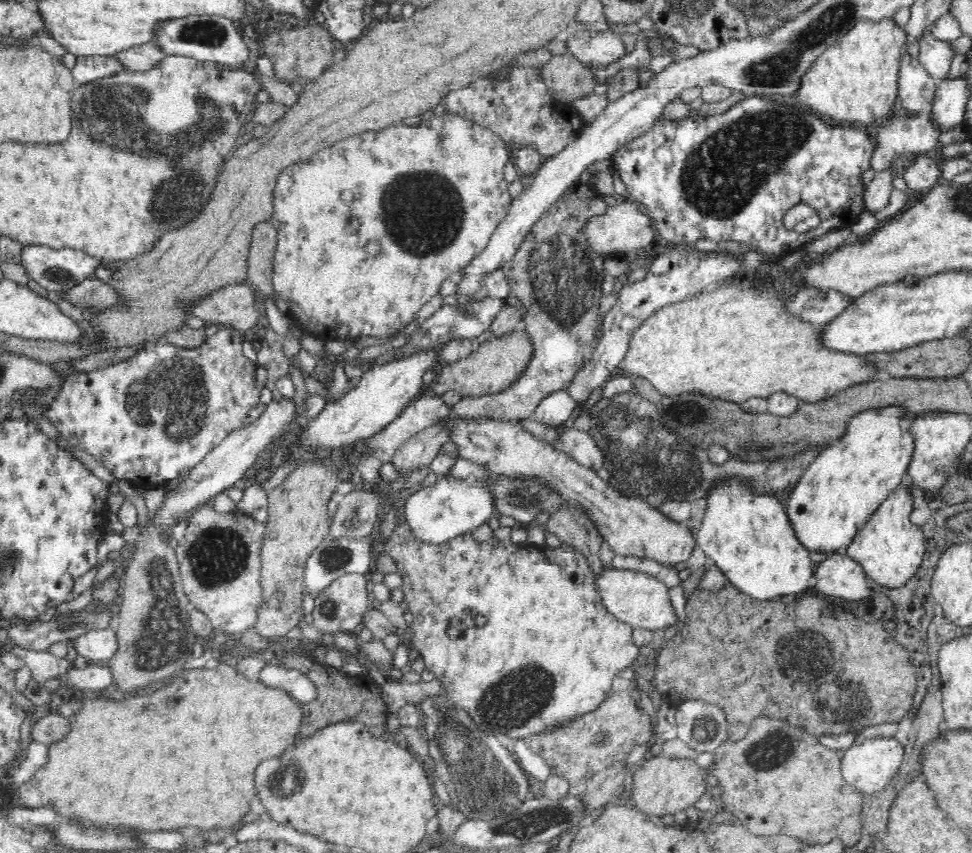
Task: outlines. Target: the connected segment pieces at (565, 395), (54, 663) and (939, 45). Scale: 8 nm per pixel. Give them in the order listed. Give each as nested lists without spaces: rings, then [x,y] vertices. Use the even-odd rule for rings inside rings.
[[[560,389],[547,394],[531,414],[530,419],[541,426],[558,427],[568,420],[578,402],[570,389]]]
[[[12,646],[11,652],[24,660],[25,666],[29,668],[36,682],[44,683],[54,679],[70,668],[68,658],[53,656],[48,651],[35,652]]]
[[[930,32],[919,40],[919,61],[922,66],[939,81],[948,78],[952,70],[952,60],[956,56],[956,50],[949,41],[936,38]]]

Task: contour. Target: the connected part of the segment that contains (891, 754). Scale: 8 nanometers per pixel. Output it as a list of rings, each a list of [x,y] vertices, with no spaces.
[[[877,736],[865,739],[862,744],[851,746],[849,750],[842,752],[842,754],[844,754],[841,766],[843,779],[848,784],[852,784],[858,792],[876,794],[876,792],[884,790],[894,774],[897,774],[904,755],[904,747],[900,741],[893,737]]]

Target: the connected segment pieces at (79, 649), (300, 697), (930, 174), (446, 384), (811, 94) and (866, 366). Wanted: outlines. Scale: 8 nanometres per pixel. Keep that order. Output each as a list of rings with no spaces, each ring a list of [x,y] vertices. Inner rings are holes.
[[[113,624],[108,628],[88,630],[86,634],[74,640],[74,649],[80,657],[93,664],[107,661],[116,654],[119,648],[119,637]]]
[[[272,668],[272,676],[268,676],[268,686],[282,687],[288,691],[301,704],[308,702],[315,704],[316,696],[318,696],[318,687],[314,686],[314,682],[305,676],[300,670],[280,670],[280,668]]]
[[[919,153],[915,162],[911,164],[904,174],[906,186],[910,188],[917,197],[925,194],[930,188],[941,180],[941,162],[936,158]]]
[[[519,326],[503,337],[494,338],[477,344],[474,351],[460,360],[436,368],[437,377],[431,384],[432,395],[442,396],[450,390],[460,396],[499,393],[512,386],[525,372],[532,360],[534,345],[530,335]]]
[[[893,17],[881,18],[877,21],[857,20],[842,38],[825,49],[824,54],[818,56],[812,68],[809,68],[809,72],[802,76],[802,86],[793,101],[830,121],[852,124],[861,128],[879,122],[881,118],[886,119],[896,102],[901,56],[907,41],[906,27],[898,26]]]
[[[727,280],[711,291],[702,291],[691,299],[675,302],[658,309],[644,320],[630,340],[630,348],[620,362],[617,372],[642,376],[660,393],[677,395],[686,391],[700,391],[710,397],[743,403],[752,397],[767,399],[778,391],[786,392],[800,402],[820,402],[830,399],[850,385],[883,376],[874,361],[866,355],[836,351],[822,343],[822,327],[798,317],[788,309],[791,295],[785,296],[775,286],[742,284],[746,280]]]

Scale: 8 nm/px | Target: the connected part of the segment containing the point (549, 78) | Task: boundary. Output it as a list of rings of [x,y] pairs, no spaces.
[[[567,52],[552,56],[540,69],[550,94],[562,103],[600,90],[595,68]]]

